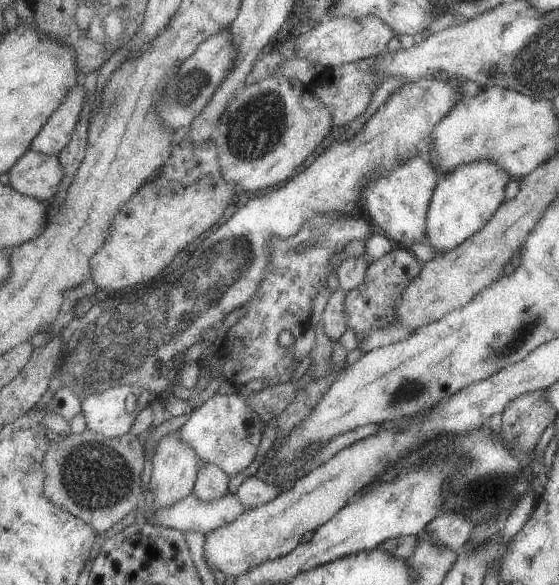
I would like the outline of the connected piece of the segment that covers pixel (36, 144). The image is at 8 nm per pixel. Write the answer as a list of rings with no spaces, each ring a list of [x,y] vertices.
[[[75,84],[73,88],[67,90],[63,102],[51,112],[49,118],[47,118],[46,124],[39,130],[39,133],[33,138],[29,149],[34,152],[41,152],[45,155],[57,155],[71,139],[71,136],[75,130],[77,124],[77,118],[79,118],[79,112],[81,112],[81,106],[85,104],[85,86],[81,84]]]

